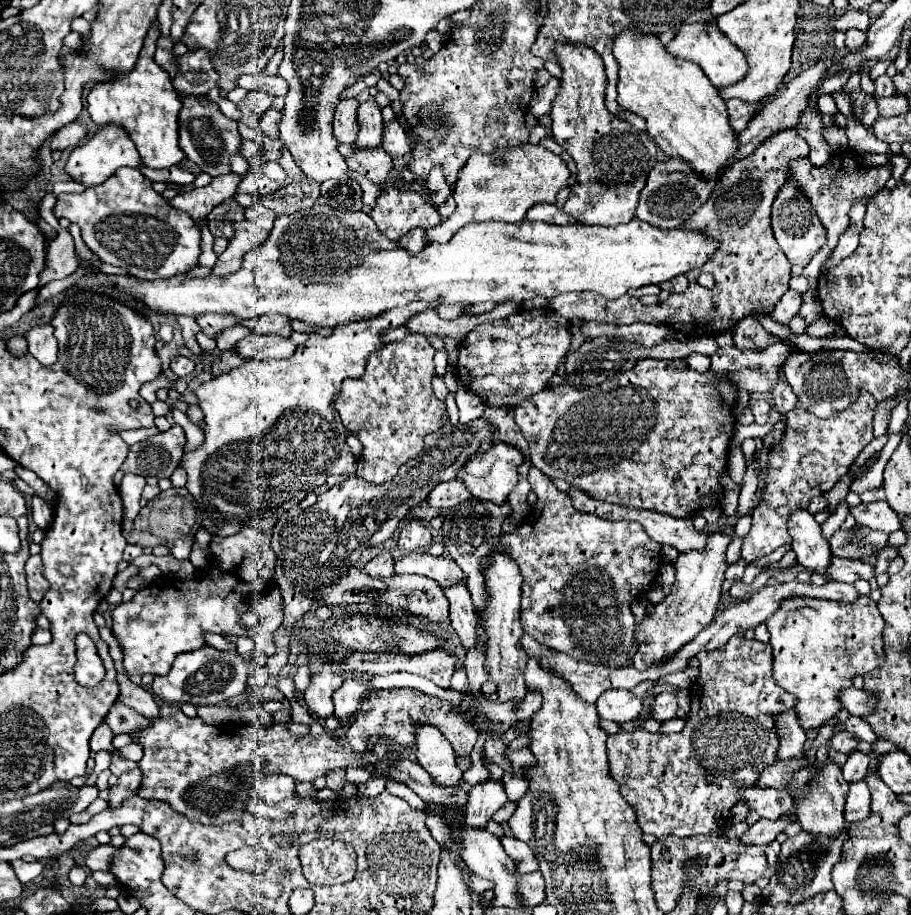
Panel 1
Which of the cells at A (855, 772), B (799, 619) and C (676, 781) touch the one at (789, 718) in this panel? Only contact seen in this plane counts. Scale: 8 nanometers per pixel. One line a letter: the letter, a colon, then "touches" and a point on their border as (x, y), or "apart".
A: apart
B: touches (798, 720)
C: touches (775, 728)

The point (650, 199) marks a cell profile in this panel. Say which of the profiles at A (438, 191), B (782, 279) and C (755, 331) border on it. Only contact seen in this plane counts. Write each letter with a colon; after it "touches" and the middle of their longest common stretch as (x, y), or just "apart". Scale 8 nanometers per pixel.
A: apart
B: touches (702, 204)
C: apart

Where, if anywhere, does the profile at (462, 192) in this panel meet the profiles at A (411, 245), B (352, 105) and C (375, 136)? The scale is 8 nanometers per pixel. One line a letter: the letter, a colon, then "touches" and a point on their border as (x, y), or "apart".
A: touches (425, 236)
B: apart
C: apart

